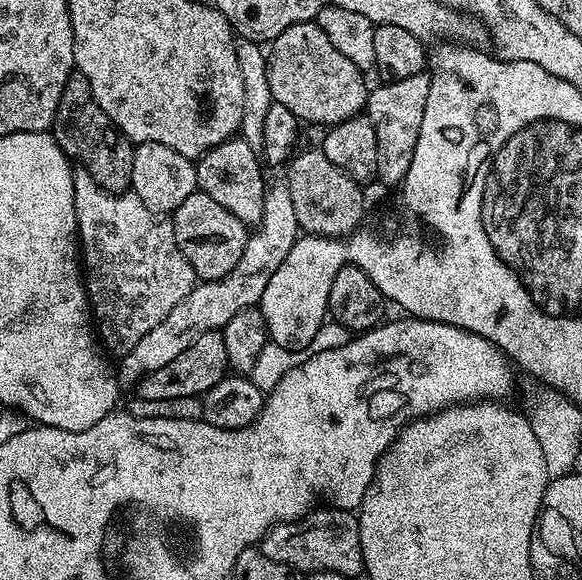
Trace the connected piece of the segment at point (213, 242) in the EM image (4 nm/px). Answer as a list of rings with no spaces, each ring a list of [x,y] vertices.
[[[196,189],[192,195],[185,197],[181,205],[170,216],[175,227],[177,245],[189,261],[196,280],[206,281],[225,277],[241,261],[249,234],[248,224],[241,222],[229,209],[224,209],[219,202],[213,201],[204,191]]]

